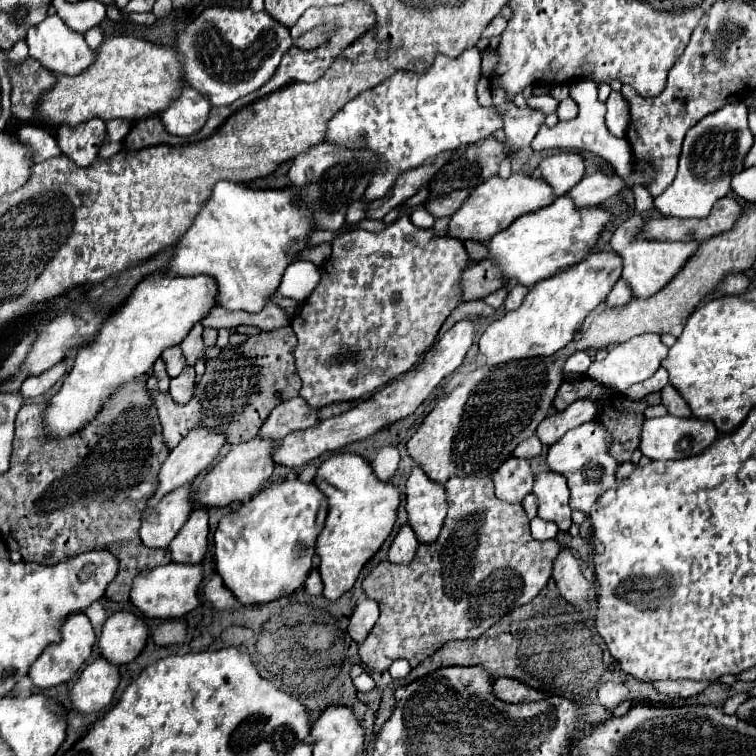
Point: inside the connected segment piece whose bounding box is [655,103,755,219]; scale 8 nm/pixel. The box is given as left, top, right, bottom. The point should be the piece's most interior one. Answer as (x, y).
(713, 151)

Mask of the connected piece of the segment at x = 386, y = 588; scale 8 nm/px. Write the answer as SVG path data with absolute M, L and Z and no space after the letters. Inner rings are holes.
M453 477L447 481L445 493L449 513L437 541L431 545L419 545L417 555L409 565L393 565L383 561L363 579L365 595L375 599L381 609L369 637L359 645L361 661L369 669L387 671L395 659L407 659L411 667L417 667L447 641L481 637L505 613L535 599L551 577L551 565L561 545L555 539L533 539L523 505L497 499L491 479Z

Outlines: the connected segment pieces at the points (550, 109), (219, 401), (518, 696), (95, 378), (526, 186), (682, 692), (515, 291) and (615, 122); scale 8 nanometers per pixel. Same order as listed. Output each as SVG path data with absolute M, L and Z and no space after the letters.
M540 95L528 98L527 105L533 109L540 110L545 115L549 115L556 112L559 102L551 95Z
M289 325L275 331L261 331L247 339L239 349L225 349L219 359L207 361L207 371L195 387L195 397L187 405L173 403L169 393L153 391L153 405L159 411L163 425L163 437L169 449L177 447L179 441L197 423L207 425L219 433L227 433L229 443L249 441L259 435L263 421L269 417L271 409L281 401L299 395L301 381L295 369L293 351L297 337Z
M499 677L493 681L493 691L495 695L505 701L505 703L523 703L523 701L539 701L547 697L545 693L539 693L535 689L525 687L519 681L513 681L509 677Z
M159 271L143 277L131 295L103 321L95 345L83 345L77 351L71 373L45 409L47 435L65 437L79 431L95 419L103 403L123 383L149 373L161 353L179 345L191 327L215 307L215 289L211 277L163 277Z
M513 173L511 177L501 179L499 175L495 175L495 179L487 181L487 187L473 189L471 197L451 217L449 237L457 237L461 241L467 241L467 239L485 241L485 239L493 237L495 233L507 229L517 217L551 205L553 199L555 199L553 189L541 177L533 177L533 175L525 175L525 173Z
M683 679L683 681L663 681L663 683L655 683L653 687L661 693L667 693L667 695L677 695L677 697L683 697L683 699L689 699L689 697L695 697L697 693L705 691L711 683L709 681L691 681L691 679Z
M513 285L513 287L509 289L507 301L505 301L505 309L507 309L507 311L517 309L517 307L523 303L523 299L525 299L527 293L529 293L529 287L525 287L525 285Z
M611 91L609 99L607 99L607 129L615 135L615 137L625 137L627 131L627 121L631 119L627 103L623 99L621 93Z

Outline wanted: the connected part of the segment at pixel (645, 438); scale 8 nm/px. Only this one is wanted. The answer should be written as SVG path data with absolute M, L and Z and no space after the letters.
M665 415L665 417L655 417L655 419L645 419L639 439L641 439L639 451L651 461L685 459L689 455L699 455L701 451L705 451L717 439L717 429L711 421L699 421L695 417L681 419L681 417Z

